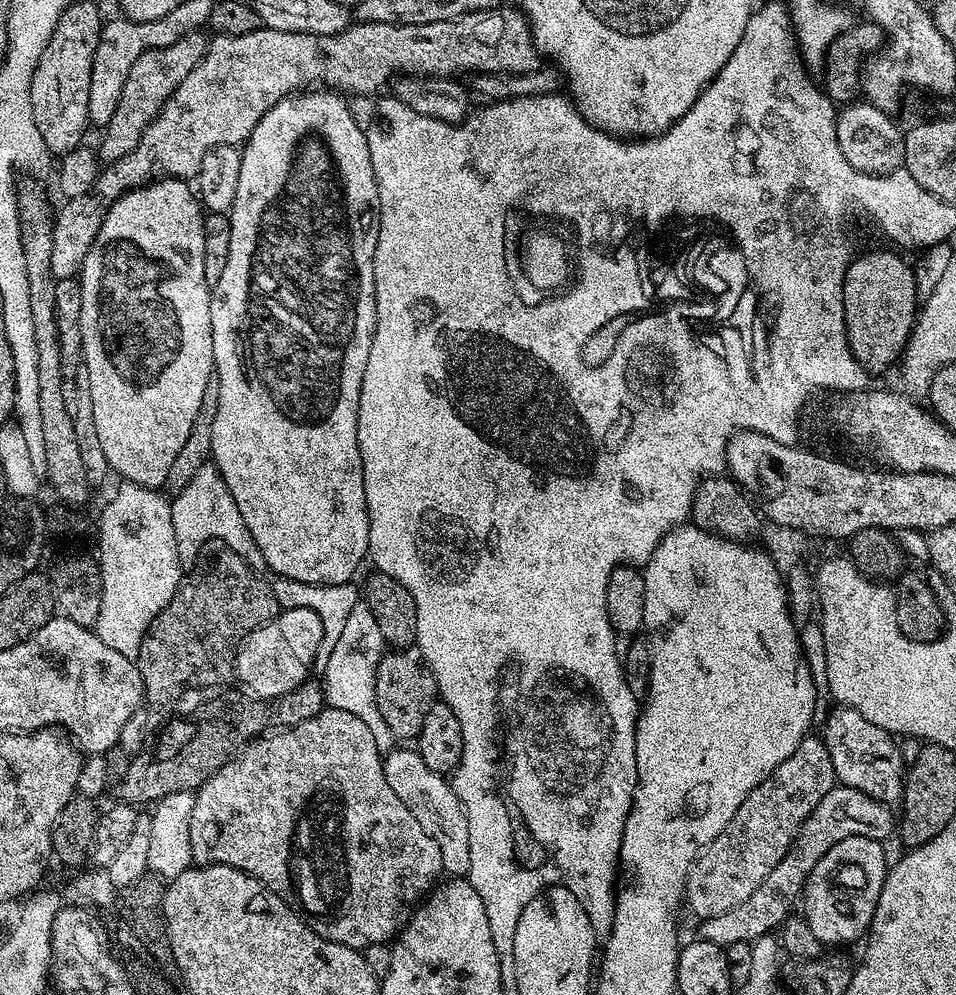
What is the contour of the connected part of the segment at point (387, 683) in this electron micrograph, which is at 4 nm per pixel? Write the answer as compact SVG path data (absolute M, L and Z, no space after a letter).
M413 646L392 650L380 659L376 671L376 705L378 710L382 710L382 716L397 741L408 742L411 736L412 739L419 737L426 710L430 710L437 700L436 680L419 648Z

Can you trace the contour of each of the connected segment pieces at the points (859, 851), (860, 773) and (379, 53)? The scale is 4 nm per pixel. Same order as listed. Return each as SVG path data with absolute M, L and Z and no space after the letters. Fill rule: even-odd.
M851 836L835 844L808 875L802 893L802 915L821 945L848 944L867 933L890 867L889 861L884 861L884 847L881 841Z
M840 706L835 710L837 712L824 724L822 739L830 754L830 762L834 762L837 781L872 800L895 805L895 800L897 803L904 795L906 760L900 757L900 748L895 744L893 733L882 730L882 726L874 726L874 722L866 722L866 718L853 708Z
M492 8L489 12L471 12L459 16L456 20L425 24L352 22L336 36L319 36L313 32L283 32L263 26L250 34L213 35L208 40L208 49L202 62L198 62L198 66L194 66L194 70L190 70L190 74L182 78L178 90L170 94L160 113L152 119L150 126L146 126L142 138L138 138L138 146L134 146L130 154L111 161L101 171L96 185L86 194L65 199L64 205L58 208L52 225L54 250L50 254L50 266L57 280L71 280L79 273L86 254L94 238L98 238L98 230L115 200L122 198L127 192L133 192L135 188L142 188L165 178L191 181L202 166L202 157L206 155L206 150L223 144L243 145L254 126L258 126L260 119L278 101L286 100L309 86L323 86L340 94L349 94L348 92L376 92L384 83L387 85L400 73L406 76L460 78L463 72L514 76L520 76L523 72L536 72L542 66L542 57L536 50L532 30L523 11L513 8Z

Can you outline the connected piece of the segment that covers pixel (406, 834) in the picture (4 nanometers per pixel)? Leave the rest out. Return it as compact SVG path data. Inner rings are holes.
M325 706L314 718L306 718L306 722L271 734L261 734L247 741L202 787L195 789L194 795L196 801L190 814L190 842L195 863L200 866L225 864L250 874L255 880L261 880L271 892L278 894L278 898L285 900L319 936L342 946L362 950L371 944L391 941L407 924L408 917L417 905L433 891L444 872L442 850L438 850L438 842L430 838L426 830L422 830L418 818L414 818L414 814L406 810L402 798L390 790L390 782L386 782L384 773L382 749L378 742L374 742L374 734L370 734L366 722L362 722L362 718L348 708Z

